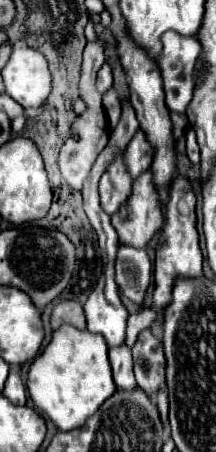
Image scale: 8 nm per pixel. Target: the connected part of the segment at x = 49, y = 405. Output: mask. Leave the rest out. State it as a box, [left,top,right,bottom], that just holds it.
[27,325,117,431]

